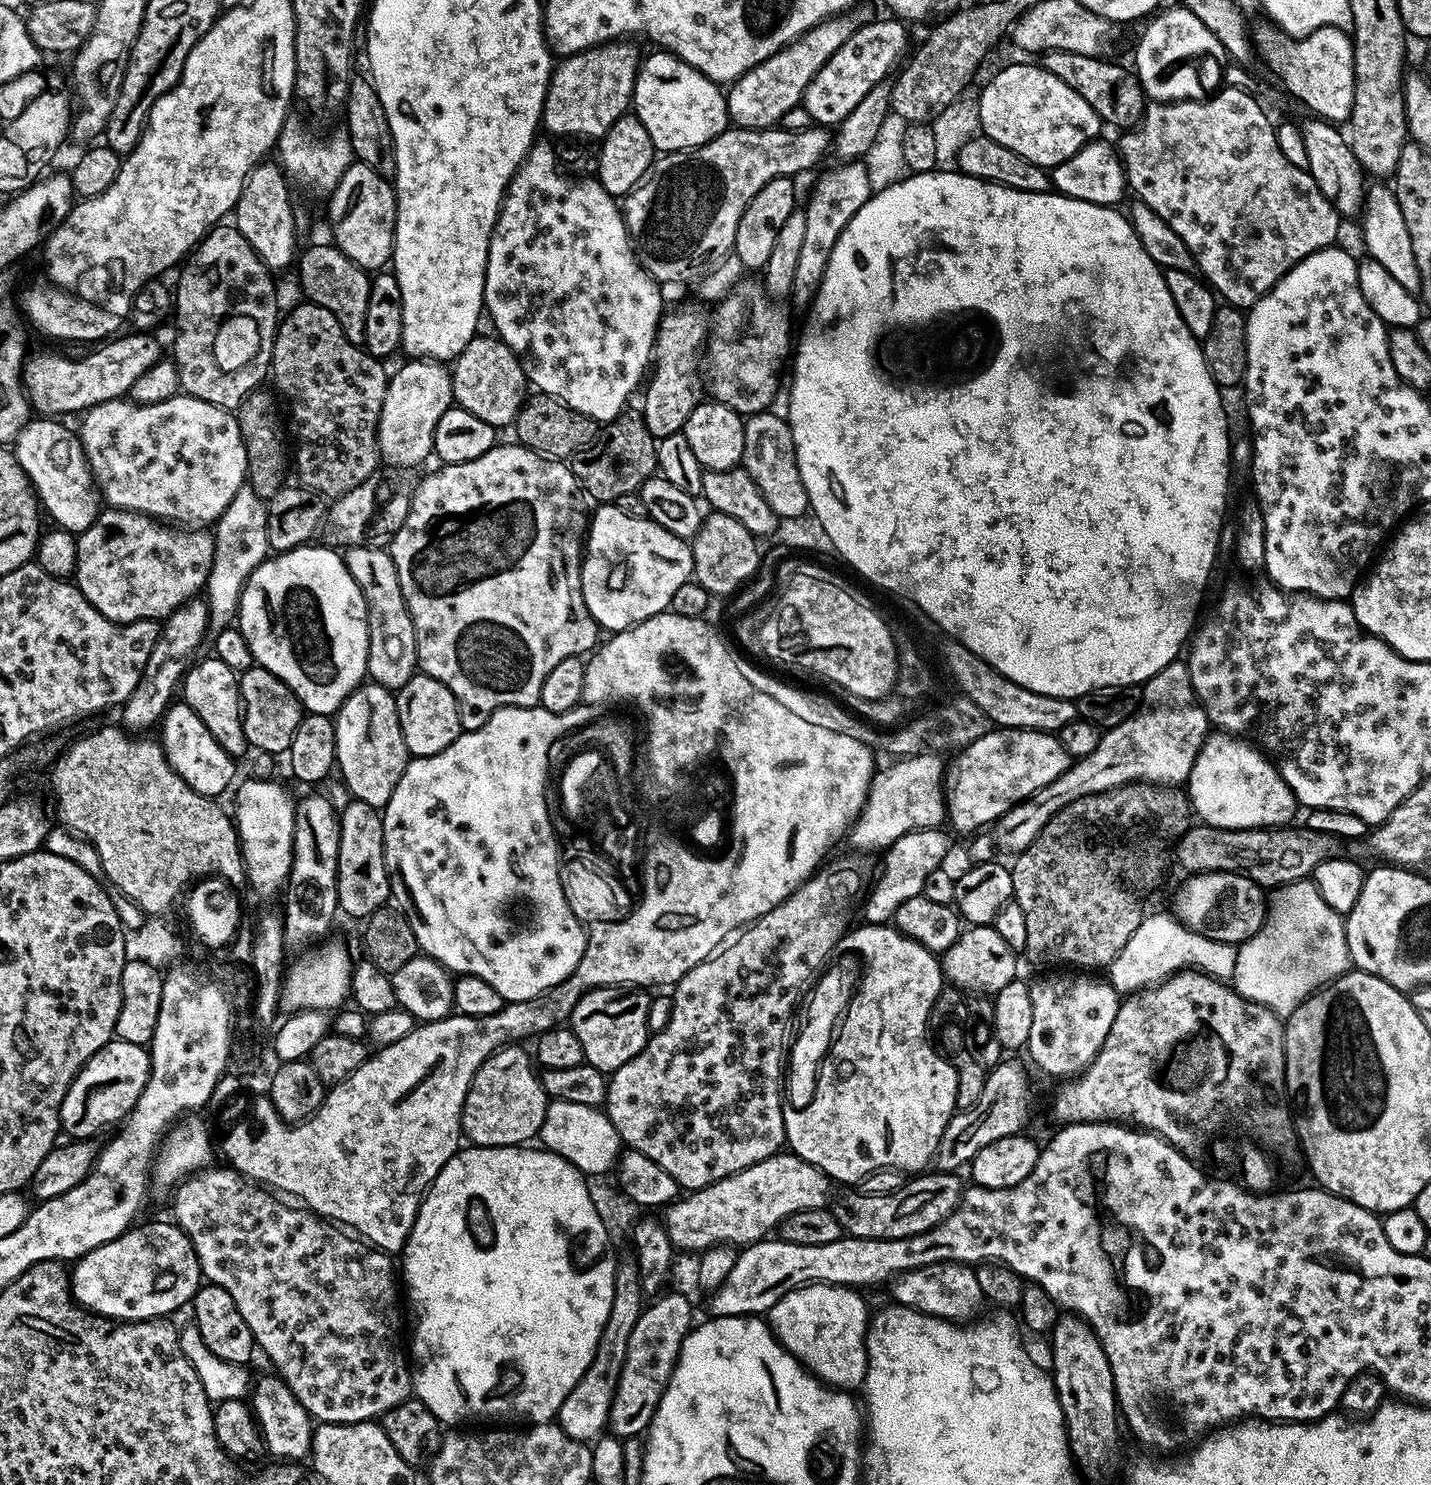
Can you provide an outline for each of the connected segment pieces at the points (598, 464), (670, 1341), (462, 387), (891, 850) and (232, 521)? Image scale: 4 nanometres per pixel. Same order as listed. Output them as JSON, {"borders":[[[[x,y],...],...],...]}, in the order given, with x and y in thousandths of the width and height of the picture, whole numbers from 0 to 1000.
{"borders":[[[[437,276],[424,284],[417,290],[416,296],[410,302],[399,308],[398,314],[406,329],[416,338],[430,338],[441,331],[447,332],[447,328],[459,317],[458,294],[454,292],[447,277]]],[[[466,870],[458,874],[462,875],[457,876],[456,879],[454,877],[448,883],[446,890],[443,890],[443,896],[440,896],[437,917],[432,928],[423,960],[428,968],[444,968],[452,965],[460,944],[467,935],[467,929],[470,927],[472,916],[475,914],[477,904],[484,894],[483,877],[475,870]]],[[[332,226],[315,246],[316,269],[321,274],[331,279],[331,281],[337,281],[337,284],[344,288],[352,290],[360,284],[366,274],[370,259],[363,246],[363,240],[356,236],[352,229],[342,226]]],[[[643,558],[641,560],[634,560],[630,562],[630,564],[628,564],[617,574],[618,580],[615,582],[615,588],[611,590],[608,595],[608,600],[606,601],[604,609],[603,619],[608,622],[621,622],[624,619],[628,613],[628,610],[630,610],[630,607],[633,607],[633,605],[639,605],[644,601],[644,594],[647,593],[647,589],[650,589],[653,585],[658,584],[660,581],[660,578],[662,576],[662,566],[658,561],[658,560],[653,558]]],[[[172,327],[168,330],[166,333],[164,334],[161,341],[152,351],[150,357],[151,373],[147,386],[145,387],[144,397],[145,432],[150,432],[152,428],[155,427],[155,424],[164,420],[168,409],[168,397],[171,397],[174,388],[180,381],[184,379],[189,372],[187,361],[187,346],[187,339],[177,333],[175,328]]]]}

